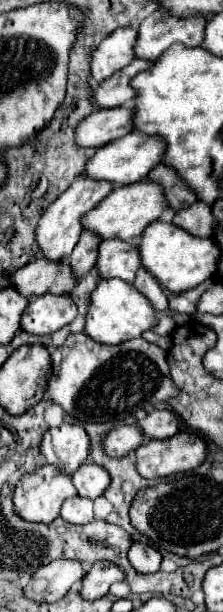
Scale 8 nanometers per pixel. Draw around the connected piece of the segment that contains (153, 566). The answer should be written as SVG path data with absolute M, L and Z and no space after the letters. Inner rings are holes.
M132 543L130 551L128 551L128 559L130 559L130 565L138 571L138 573L156 573L160 569L160 561L162 561L162 555L152 549L150 545L144 545L144 543Z

